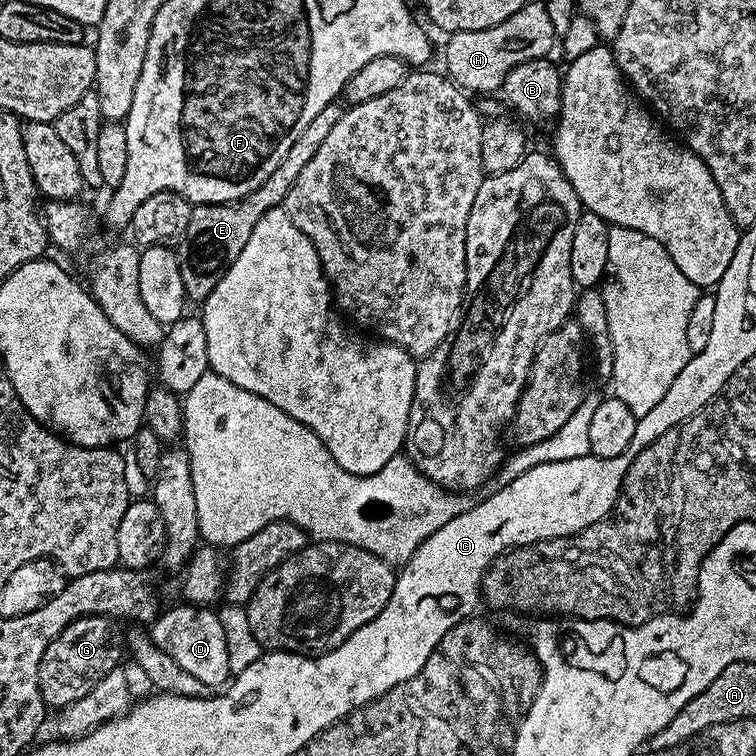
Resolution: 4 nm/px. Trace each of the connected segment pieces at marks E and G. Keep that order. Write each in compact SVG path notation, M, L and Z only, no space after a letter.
M333 102L327 104L322 110L318 110L318 115L310 121L310 126L306 126L306 130L302 130L302 134L298 134L294 146L290 146L290 150L278 166L278 170L274 170L274 174L270 174L270 178L266 178L266 182L262 182L262 186L258 186L258 190L254 190L234 202L197 204L193 207L190 222L186 222L186 230L181 234L174 248L178 258L176 269L182 273L184 294L191 303L193 300L196 306L203 305L204 299L214 290L214 286L218 286L218 282L222 282L226 270L230 270L234 258L238 258L238 254L242 254L242 246L246 246L246 242L250 242L250 234L254 234L254 226L258 226L262 214L283 205L286 194L290 194L290 186L294 186L294 182L298 182L298 174L302 174L302 169L308 165L310 158L314 158L314 154L318 154L318 146L322 146L326 134L330 134L330 130L334 130L342 111L341 105L338 105L339 103Z
M104 614L83 616L70 626L66 626L66 630L62 630L62 634L58 634L58 638L54 638L50 646L46 646L46 654L42 654L42 662L38 666L38 686L42 690L42 698L49 709L59 710L70 706L70 702L78 702L78 698L90 694L90 690L94 690L94 686L98 686L98 682L102 682L102 678L110 674L110 670L121 667L120 655L122 657L125 655L126 640L122 635L122 628L120 632L116 624L119 623L115 619Z

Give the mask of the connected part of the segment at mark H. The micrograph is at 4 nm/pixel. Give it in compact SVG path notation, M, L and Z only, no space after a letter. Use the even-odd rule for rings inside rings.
M530 2L522 6L506 22L486 30L466 30L454 32L447 37L448 45L444 48L444 68L447 79L453 85L465 88L468 92L499 93L502 82L514 66L527 60L542 60L549 55L552 43L557 43L558 34L550 22L547 3Z

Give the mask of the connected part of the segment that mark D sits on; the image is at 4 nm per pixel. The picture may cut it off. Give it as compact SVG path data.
M180 602L177 608L172 608L169 612L168 609L161 611L152 621L150 631L153 642L166 654L170 654L170 658L174 658L182 670L194 674L198 682L206 682L209 690L219 689L229 683L231 668L219 611L208 606Z

